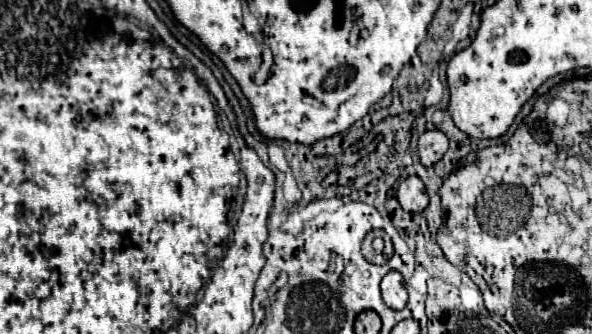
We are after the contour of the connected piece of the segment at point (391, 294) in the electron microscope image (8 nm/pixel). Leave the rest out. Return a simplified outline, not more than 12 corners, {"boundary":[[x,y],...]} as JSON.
{"boundary":[[397,270],[381,280],[381,294],[389,308],[407,304],[405,280]]}

